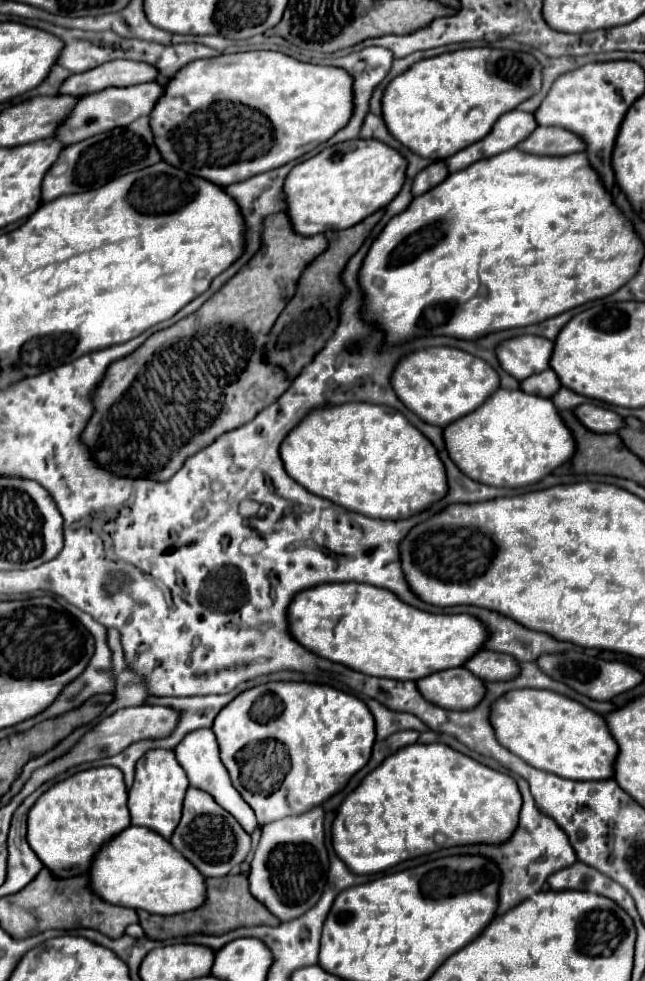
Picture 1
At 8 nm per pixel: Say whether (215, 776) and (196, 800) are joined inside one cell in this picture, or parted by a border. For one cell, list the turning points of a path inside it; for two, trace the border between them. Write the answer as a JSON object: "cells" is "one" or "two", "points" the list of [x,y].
{"cells":"two","points":[[189,786],[201,789],[212,795],[214,801],[217,801],[220,807],[223,807],[230,815],[233,815],[238,820],[238,823],[250,834]]}

